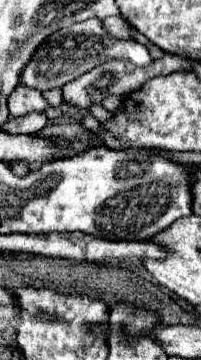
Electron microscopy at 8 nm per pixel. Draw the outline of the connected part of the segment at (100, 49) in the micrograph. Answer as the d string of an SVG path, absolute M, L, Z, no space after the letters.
M86 19L82 23L64 27L62 31L56 31L54 35L50 35L50 39L46 39L46 43L42 43L42 47L38 47L36 55L32 55L30 63L24 67L24 71L20 73L20 85L26 87L36 87L38 91L48 91L54 87L62 87L74 79L78 79L80 75L88 73L90 69L112 61L112 59L120 59L120 61L130 61L134 63L134 67L148 67L154 59L150 55L150 49L134 39L116 39L114 35L110 35L100 19Z

